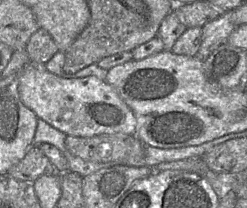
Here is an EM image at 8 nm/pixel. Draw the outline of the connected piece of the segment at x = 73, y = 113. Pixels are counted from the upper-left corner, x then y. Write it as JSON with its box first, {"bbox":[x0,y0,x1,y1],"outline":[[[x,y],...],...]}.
{"bbox":[18,61,137,137],"outline":[[[29,61],[18,73],[22,103],[35,115],[66,135],[92,137],[100,134],[135,135],[137,119],[116,90],[95,76],[62,78],[47,71],[45,65]]]}

